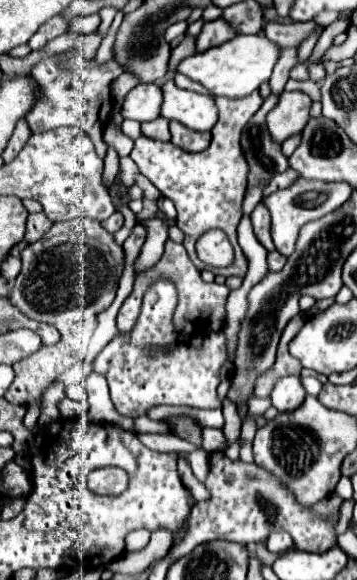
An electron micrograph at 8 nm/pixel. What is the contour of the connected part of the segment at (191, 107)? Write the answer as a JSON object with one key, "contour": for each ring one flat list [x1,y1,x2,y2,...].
{"contour":[[173,80,163,84,161,116,167,120,177,120,191,130,211,130,219,118,213,94,181,90,173,84]]}

